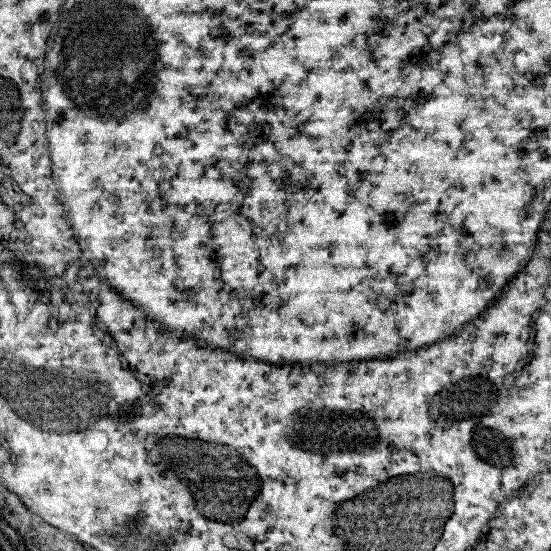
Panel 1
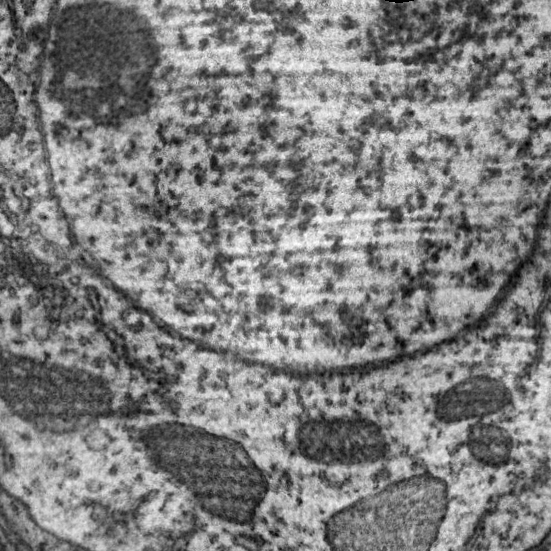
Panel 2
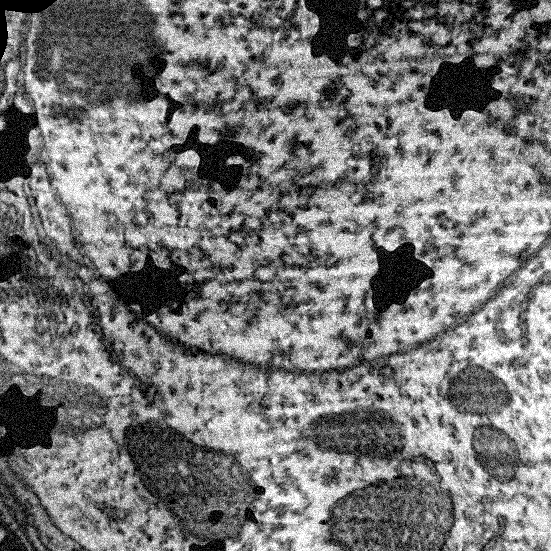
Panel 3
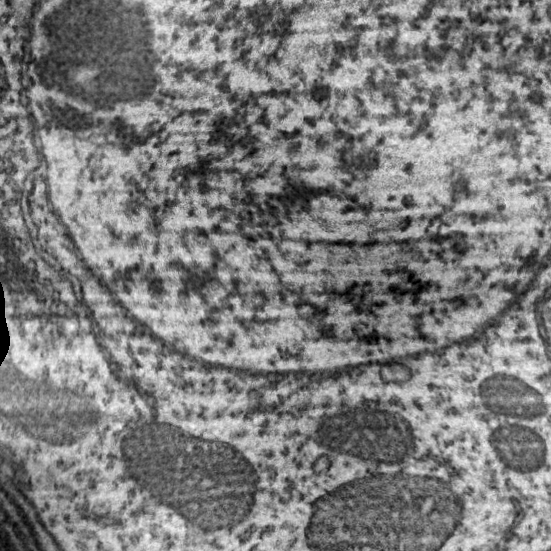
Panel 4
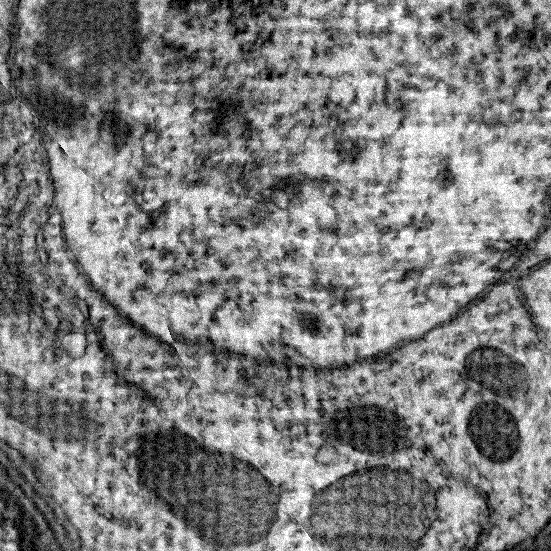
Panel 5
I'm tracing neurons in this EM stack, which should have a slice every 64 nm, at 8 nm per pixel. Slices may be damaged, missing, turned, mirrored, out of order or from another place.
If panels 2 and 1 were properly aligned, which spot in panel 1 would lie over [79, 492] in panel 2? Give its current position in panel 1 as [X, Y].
[85, 491]

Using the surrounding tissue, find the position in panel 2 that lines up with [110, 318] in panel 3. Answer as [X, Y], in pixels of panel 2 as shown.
[111, 315]

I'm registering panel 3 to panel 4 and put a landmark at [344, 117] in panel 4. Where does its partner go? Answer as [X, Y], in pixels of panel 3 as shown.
[355, 112]

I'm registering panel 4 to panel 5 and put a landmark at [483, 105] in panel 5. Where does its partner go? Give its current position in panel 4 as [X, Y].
[494, 118]

